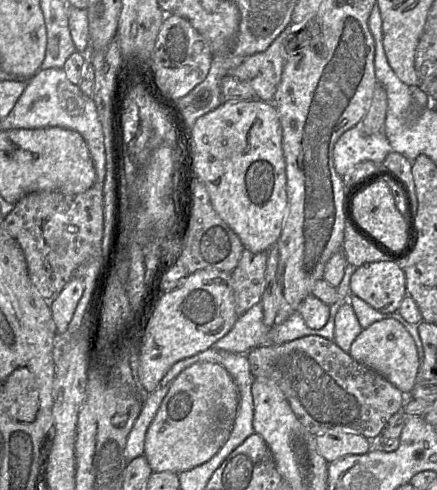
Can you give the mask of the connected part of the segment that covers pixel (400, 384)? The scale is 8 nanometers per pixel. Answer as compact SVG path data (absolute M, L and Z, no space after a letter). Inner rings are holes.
M395 319L376 321L363 329L353 341L349 355L381 374L405 395L410 394L418 381L420 362L415 342L404 326Z

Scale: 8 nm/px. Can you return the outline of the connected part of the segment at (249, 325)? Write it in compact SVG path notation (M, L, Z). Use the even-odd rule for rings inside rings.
M346 266L344 276L340 284L336 287L337 300L333 304L329 305L329 319L323 328L318 330L309 328L304 319L298 313L292 314L286 321L279 325L267 327L263 323L263 308L260 301L251 309L247 310L242 316L238 317L232 329L224 337L218 340L212 347L232 353L247 354L251 350L260 346L283 344L310 335L321 336L330 341L334 341L335 316L341 305L347 302L349 296L351 295L350 279L354 273L354 270L355 269L353 266Z

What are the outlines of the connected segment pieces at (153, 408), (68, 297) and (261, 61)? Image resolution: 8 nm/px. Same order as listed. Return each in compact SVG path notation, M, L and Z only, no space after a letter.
M170 384L159 385L155 391L149 394L127 438L124 454L128 462L144 455L146 433L169 388Z
M72 278L58 297L49 302L56 333L63 334L67 331L83 291L83 279Z
M303 20L289 24L264 52L246 57L241 64L229 70L229 75L247 82L258 99L273 102L287 59L287 44L304 30L308 22Z

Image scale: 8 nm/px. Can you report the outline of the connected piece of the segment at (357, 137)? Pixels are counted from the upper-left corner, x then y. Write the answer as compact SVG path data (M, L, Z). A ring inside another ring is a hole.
M361 122L345 131L337 140L333 150L334 167L341 177L356 164L371 160L381 165L392 151L383 131L367 135Z

